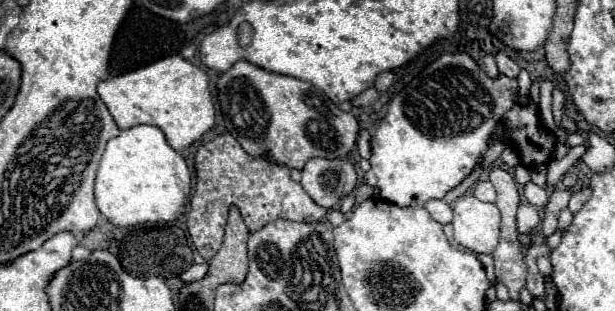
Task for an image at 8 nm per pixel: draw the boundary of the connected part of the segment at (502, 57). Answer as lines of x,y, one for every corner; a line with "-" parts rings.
498,51
498,53
496,53
496,63
498,63
498,69
500,69
504,75
508,75
508,77
518,77
520,67
518,67
504,51

